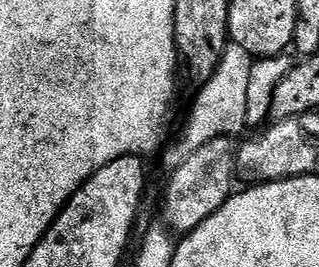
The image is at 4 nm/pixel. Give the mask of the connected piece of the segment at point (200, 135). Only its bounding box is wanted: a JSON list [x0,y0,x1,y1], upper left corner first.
[180,43,252,153]

